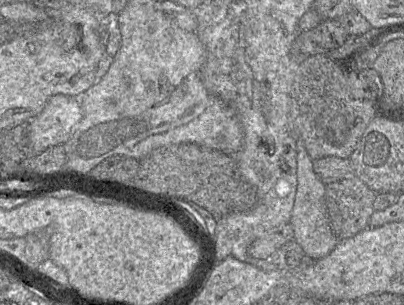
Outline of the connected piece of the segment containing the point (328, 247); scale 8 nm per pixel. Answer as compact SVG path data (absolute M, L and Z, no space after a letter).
M296 139L297 152L297 189L289 224L292 226L294 240L301 246L309 261L320 260L329 255L338 244L328 217L325 204L325 186L313 169L313 160L309 156L301 139Z

